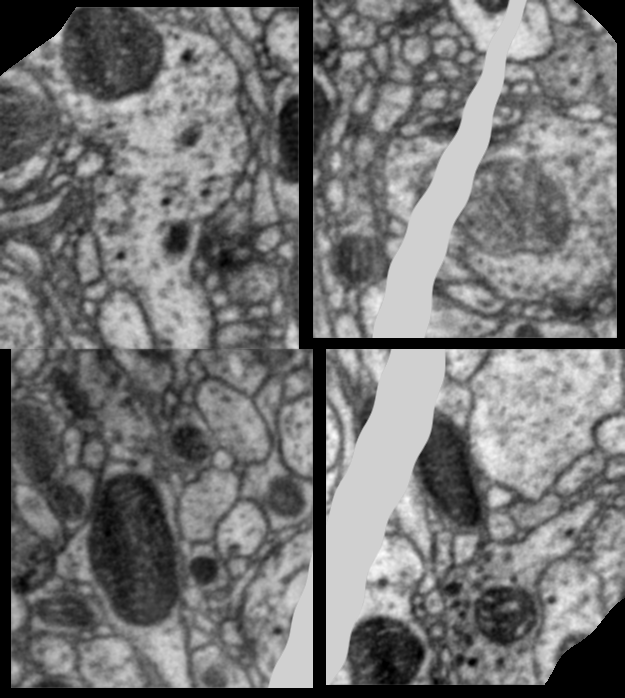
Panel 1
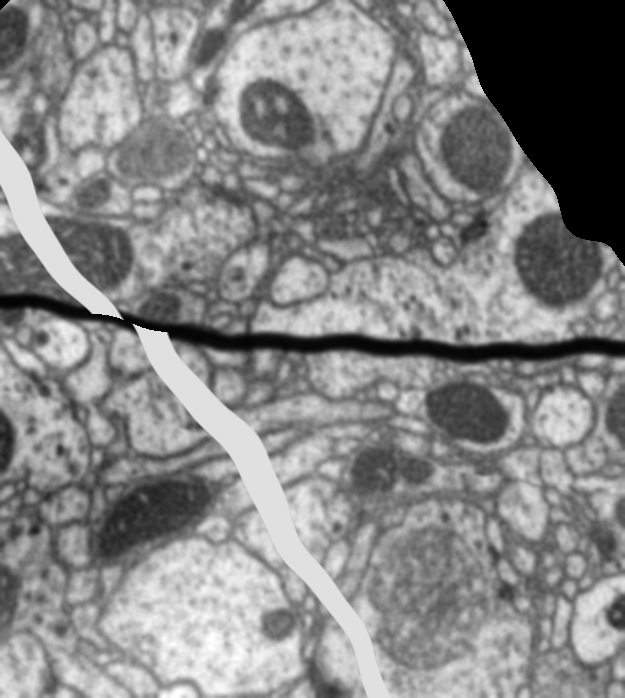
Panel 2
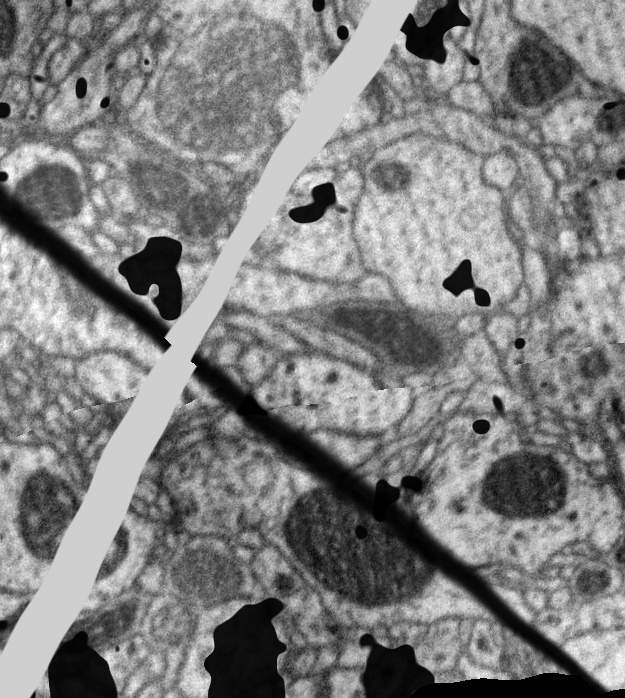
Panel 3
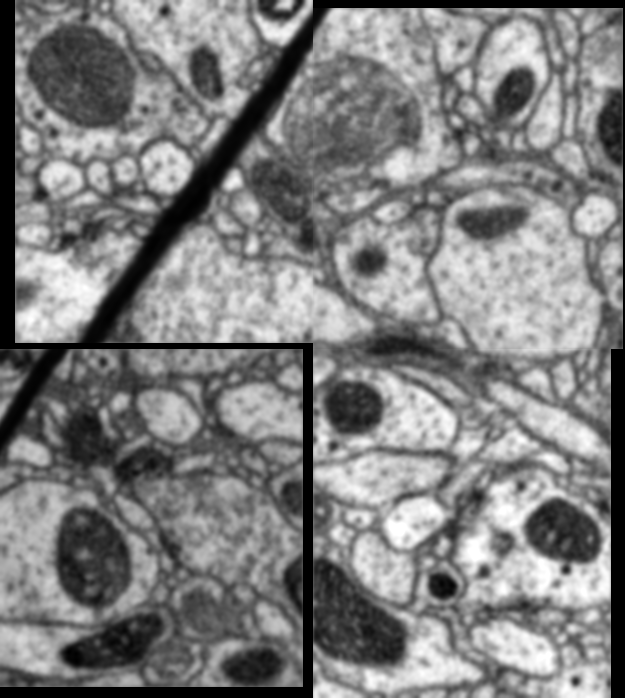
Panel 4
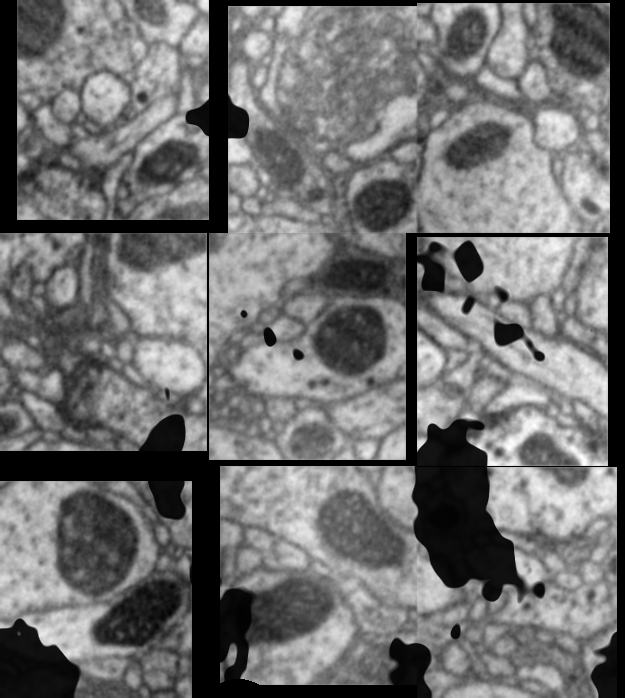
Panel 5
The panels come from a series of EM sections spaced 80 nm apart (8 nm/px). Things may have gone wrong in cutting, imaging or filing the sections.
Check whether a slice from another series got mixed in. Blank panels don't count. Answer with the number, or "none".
none

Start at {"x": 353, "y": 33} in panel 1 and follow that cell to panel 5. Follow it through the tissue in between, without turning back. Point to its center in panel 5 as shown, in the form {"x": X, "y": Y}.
{"x": 158, "y": 76}

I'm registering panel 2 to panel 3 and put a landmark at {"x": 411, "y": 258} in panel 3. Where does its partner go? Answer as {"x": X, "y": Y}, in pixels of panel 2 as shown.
{"x": 201, "y": 571}

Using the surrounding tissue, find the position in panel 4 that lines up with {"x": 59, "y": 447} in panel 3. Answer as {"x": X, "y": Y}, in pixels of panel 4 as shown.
{"x": 104, "y": 488}

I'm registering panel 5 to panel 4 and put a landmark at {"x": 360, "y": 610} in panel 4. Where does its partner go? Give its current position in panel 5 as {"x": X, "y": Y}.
{"x": 388, "y": 532}

